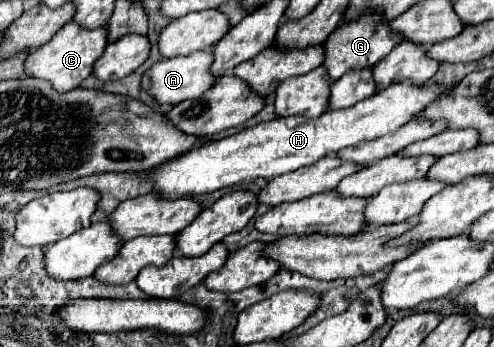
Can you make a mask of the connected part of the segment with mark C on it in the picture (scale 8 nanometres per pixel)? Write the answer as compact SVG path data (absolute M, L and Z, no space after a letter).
M69 21L65 27L59 29L59 33L51 41L47 41L45 45L41 45L33 53L29 53L29 57L25 61L25 69L33 77L49 81L59 93L65 93L65 91L79 87L81 81L93 73L93 63L97 63L97 59L103 55L107 43L109 43L109 39L107 39L105 25L97 27L97 29L83 29L77 23Z

